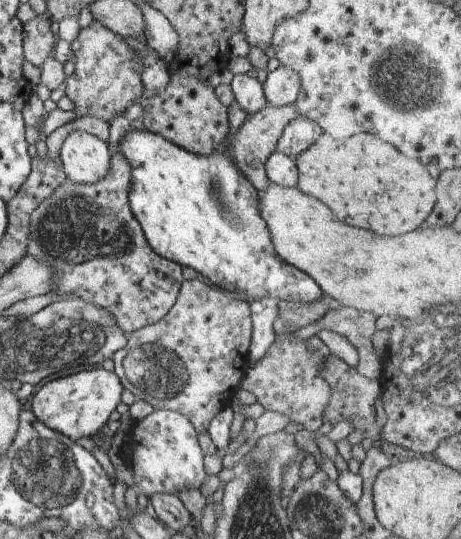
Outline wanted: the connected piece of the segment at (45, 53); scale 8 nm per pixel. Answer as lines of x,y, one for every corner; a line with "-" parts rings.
35,16
23,23
23,54
32,65
41,67
54,49
55,34
47,16

